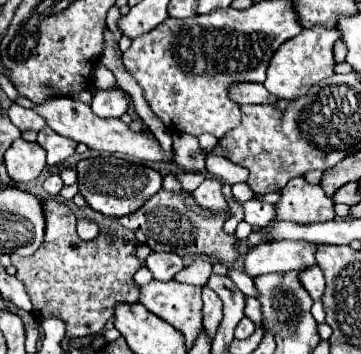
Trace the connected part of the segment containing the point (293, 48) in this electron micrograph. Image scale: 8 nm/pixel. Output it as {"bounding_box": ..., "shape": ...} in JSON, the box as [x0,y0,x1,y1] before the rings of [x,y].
{"bounding_box":[264,25,340,101],"shape":[[[324,25],[302,29],[302,33],[298,37],[292,37],[288,43],[282,43],[278,47],[276,55],[270,61],[264,87],[278,99],[286,99],[286,101],[292,101],[292,99],[308,93],[308,89],[312,85],[316,85],[318,81],[332,75],[332,69],[336,65],[332,47],[334,47],[336,39],[340,39],[340,33],[336,29],[328,29]]]}

